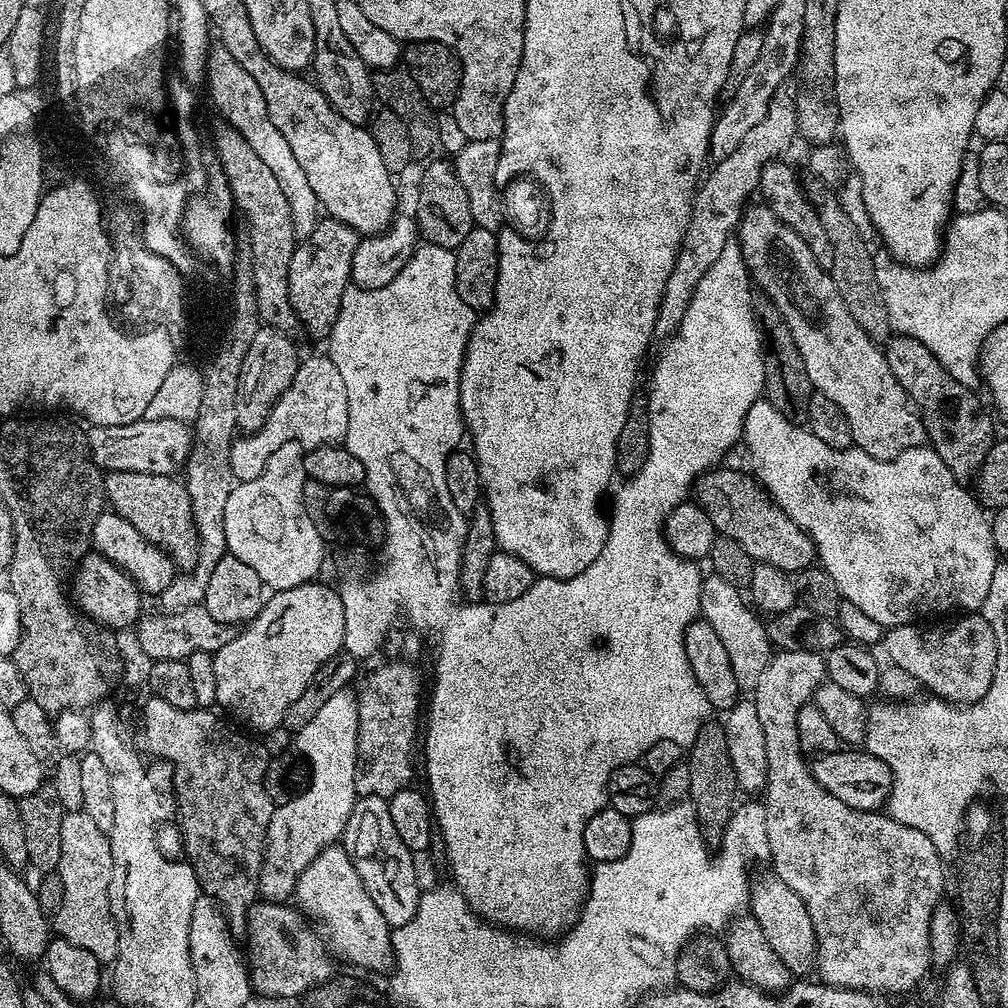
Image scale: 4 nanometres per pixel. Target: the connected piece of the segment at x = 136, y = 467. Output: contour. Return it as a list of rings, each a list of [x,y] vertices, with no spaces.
[[[133,418],[129,424],[106,424],[93,427],[87,433],[88,451],[92,460],[105,473],[114,471],[142,471],[146,474],[171,476],[175,468],[185,463],[188,453],[194,447],[194,436],[189,425],[182,420],[150,420],[147,418]]]

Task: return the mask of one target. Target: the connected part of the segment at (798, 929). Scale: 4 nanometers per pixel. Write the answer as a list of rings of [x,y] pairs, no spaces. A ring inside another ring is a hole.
[[[764,876],[757,882],[756,889],[751,889],[750,914],[766,934],[771,949],[778,954],[778,958],[786,964],[792,974],[808,974],[808,971],[813,971],[816,963],[814,922],[810,922],[810,914],[802,898],[798,898],[798,894],[794,894],[794,890],[790,890],[790,886],[786,886],[786,882],[782,882],[780,876]]]

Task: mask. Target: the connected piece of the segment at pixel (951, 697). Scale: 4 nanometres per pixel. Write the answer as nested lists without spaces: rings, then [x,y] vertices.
[[[960,614],[949,624],[913,622],[887,629],[882,649],[895,667],[911,673],[917,685],[929,688],[933,697],[947,700],[949,704],[976,704],[994,678],[998,646],[996,635],[980,614]]]

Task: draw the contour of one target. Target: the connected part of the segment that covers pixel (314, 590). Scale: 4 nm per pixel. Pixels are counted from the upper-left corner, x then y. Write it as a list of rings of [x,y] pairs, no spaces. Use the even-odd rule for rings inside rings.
[[[309,582],[290,590],[273,591],[265,599],[262,611],[243,625],[226,646],[214,653],[214,675],[218,685],[216,704],[224,707],[229,717],[237,716],[242,723],[257,728],[260,734],[283,725],[286,710],[290,710],[298,694],[306,690],[310,678],[314,678],[321,666],[344,647],[346,614],[342,598],[335,587],[327,588],[320,583]]]

